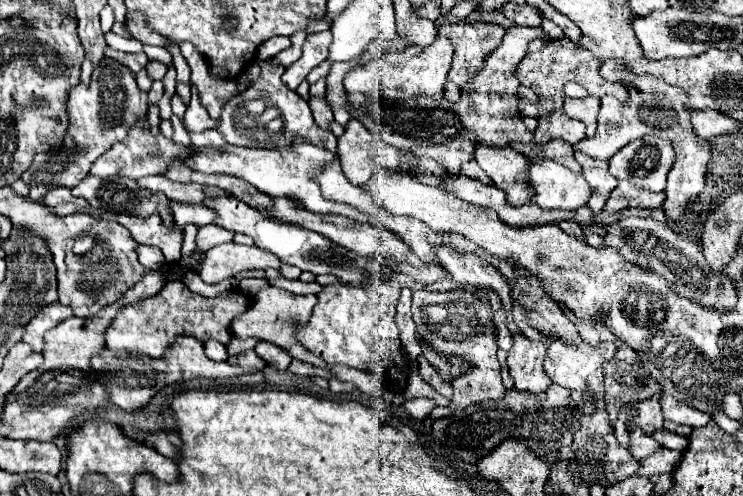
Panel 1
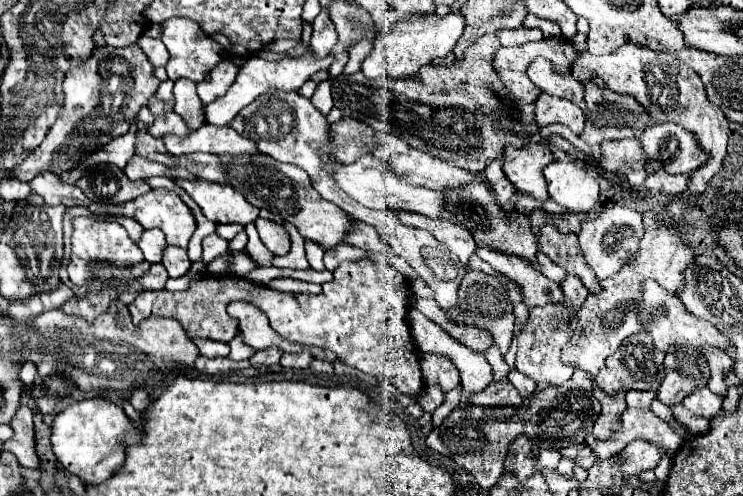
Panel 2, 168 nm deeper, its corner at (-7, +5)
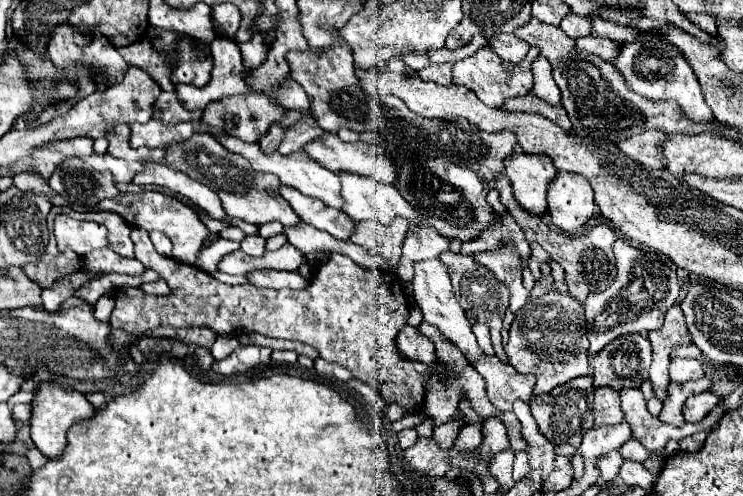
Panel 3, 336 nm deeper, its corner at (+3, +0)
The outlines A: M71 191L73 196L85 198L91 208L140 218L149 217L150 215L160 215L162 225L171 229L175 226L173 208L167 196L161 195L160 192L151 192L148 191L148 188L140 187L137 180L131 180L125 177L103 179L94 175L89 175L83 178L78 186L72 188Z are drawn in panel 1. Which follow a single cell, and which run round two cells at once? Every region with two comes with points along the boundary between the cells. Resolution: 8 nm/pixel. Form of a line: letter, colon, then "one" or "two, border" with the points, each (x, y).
A: one

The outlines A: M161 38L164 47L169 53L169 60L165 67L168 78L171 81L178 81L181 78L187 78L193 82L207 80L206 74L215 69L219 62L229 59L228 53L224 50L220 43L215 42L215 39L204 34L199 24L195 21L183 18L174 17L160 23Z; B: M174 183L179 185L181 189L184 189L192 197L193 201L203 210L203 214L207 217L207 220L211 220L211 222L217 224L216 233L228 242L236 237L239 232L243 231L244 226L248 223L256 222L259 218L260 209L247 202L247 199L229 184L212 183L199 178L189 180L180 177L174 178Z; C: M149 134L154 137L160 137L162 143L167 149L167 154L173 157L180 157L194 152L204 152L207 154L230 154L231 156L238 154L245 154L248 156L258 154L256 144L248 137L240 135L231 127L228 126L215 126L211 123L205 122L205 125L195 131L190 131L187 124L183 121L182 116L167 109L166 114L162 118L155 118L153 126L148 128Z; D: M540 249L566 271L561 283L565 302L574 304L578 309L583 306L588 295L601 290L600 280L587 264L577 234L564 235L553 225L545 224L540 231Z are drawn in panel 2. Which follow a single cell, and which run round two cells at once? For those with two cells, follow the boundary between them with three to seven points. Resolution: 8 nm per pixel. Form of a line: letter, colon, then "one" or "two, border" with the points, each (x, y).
A: one
B: two, border (217, 225), (227, 222), (244, 225)
C: two, border (191, 133), (184, 137), (178, 137), (173, 133), (159, 136)
D: two, border (566, 273), (573, 273), (590, 293)

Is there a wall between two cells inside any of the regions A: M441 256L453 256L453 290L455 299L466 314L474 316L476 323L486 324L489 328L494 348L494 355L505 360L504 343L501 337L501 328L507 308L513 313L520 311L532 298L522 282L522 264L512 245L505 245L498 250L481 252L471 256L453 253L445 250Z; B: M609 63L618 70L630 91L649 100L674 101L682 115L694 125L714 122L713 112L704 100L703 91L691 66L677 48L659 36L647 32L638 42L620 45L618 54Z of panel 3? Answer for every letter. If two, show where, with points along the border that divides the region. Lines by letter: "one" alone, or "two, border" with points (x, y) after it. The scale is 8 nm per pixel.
A: two, border (474, 257), (476, 261), (486, 267), (508, 289), (508, 307)
B: one

